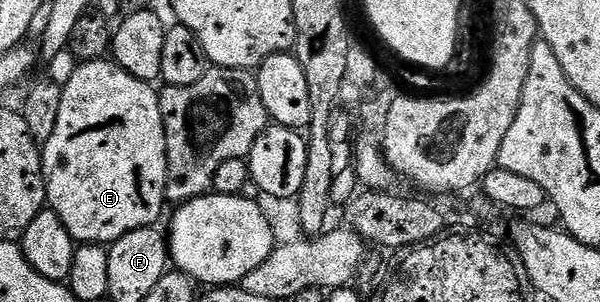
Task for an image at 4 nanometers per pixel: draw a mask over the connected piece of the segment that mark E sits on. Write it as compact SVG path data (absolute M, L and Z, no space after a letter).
M114 60L83 61L76 66L78 67L71 72L70 79L62 86L60 117L56 120L56 132L52 132L52 136L48 136L48 140L40 150L42 175L46 185L46 201L49 209L54 210L56 216L60 216L64 228L68 228L75 243L109 244L120 240L120 236L124 236L128 232L145 226L154 226L157 218L162 214L162 209L167 209L168 206L166 201L166 137L164 136L164 120L158 103L159 91L151 83L130 75Z

